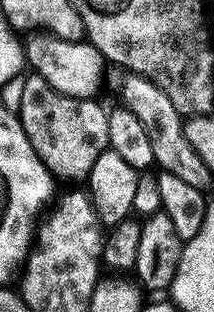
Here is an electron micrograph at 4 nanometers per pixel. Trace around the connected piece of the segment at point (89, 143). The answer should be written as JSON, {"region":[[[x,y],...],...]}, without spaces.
{"region":[[[28,73],[22,82],[17,113],[25,136],[29,136],[29,144],[33,144],[33,152],[37,152],[56,179],[86,180],[93,164],[97,164],[97,156],[109,148],[108,111],[102,110],[95,98],[74,98],[57,92],[40,74]]]}

